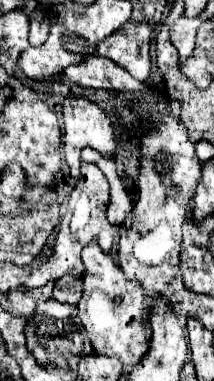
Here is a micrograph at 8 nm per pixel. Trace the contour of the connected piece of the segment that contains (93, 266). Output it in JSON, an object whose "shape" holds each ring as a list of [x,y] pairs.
{"shape":[[[88,243],[88,247],[84,247],[82,263],[84,263],[86,269],[84,269],[84,275],[82,275],[82,299],[78,301],[78,319],[80,319],[80,325],[84,327],[88,339],[92,341],[94,351],[96,353],[112,353],[112,355],[120,357],[124,365],[140,363],[144,353],[148,351],[148,341],[150,341],[150,335],[148,335],[150,327],[146,323],[142,323],[144,311],[148,309],[144,289],[138,287],[140,283],[126,281],[120,265],[114,261],[112,253],[104,253],[98,243]]]}

